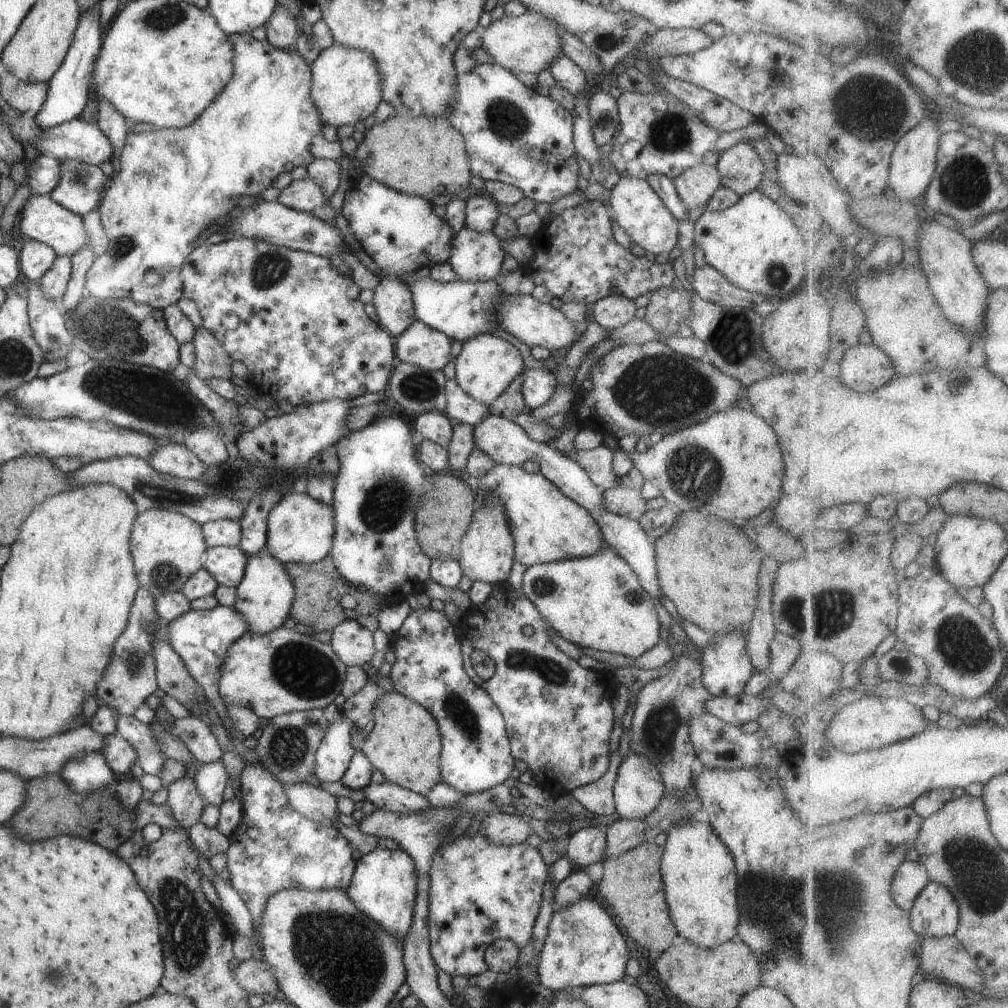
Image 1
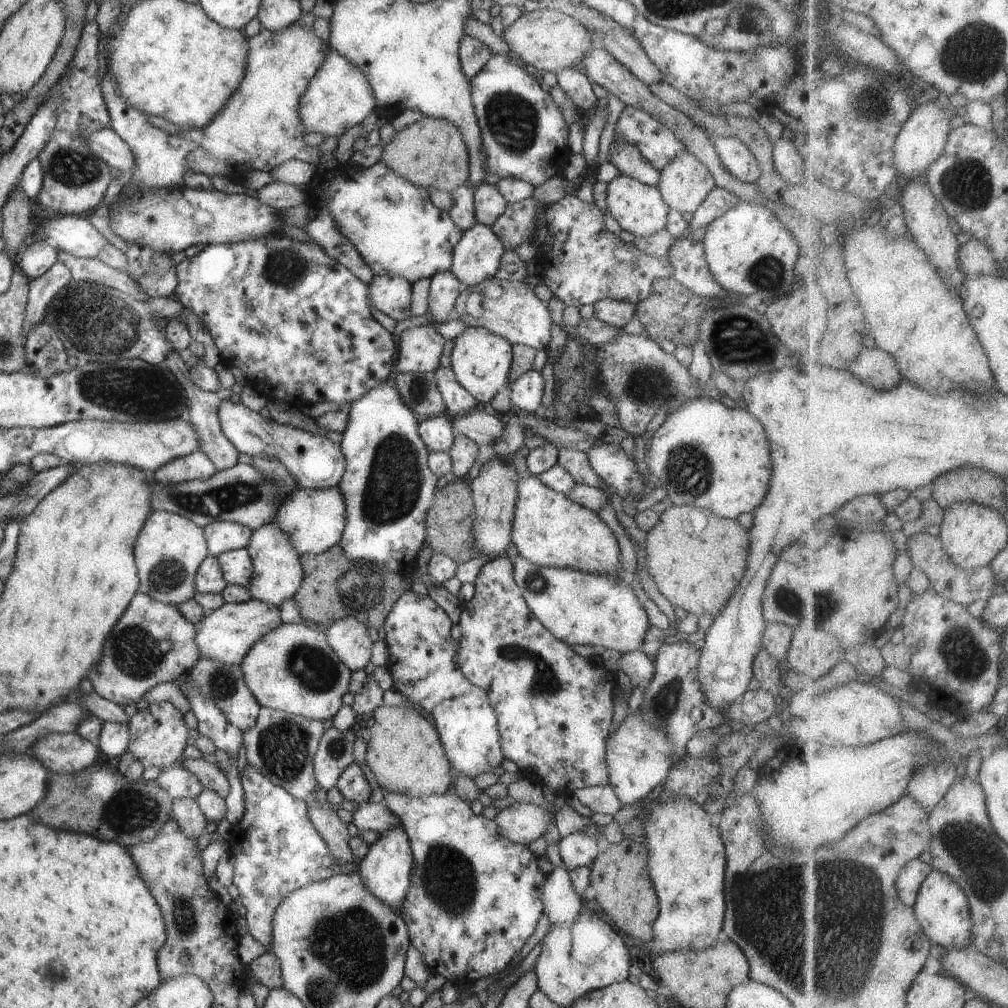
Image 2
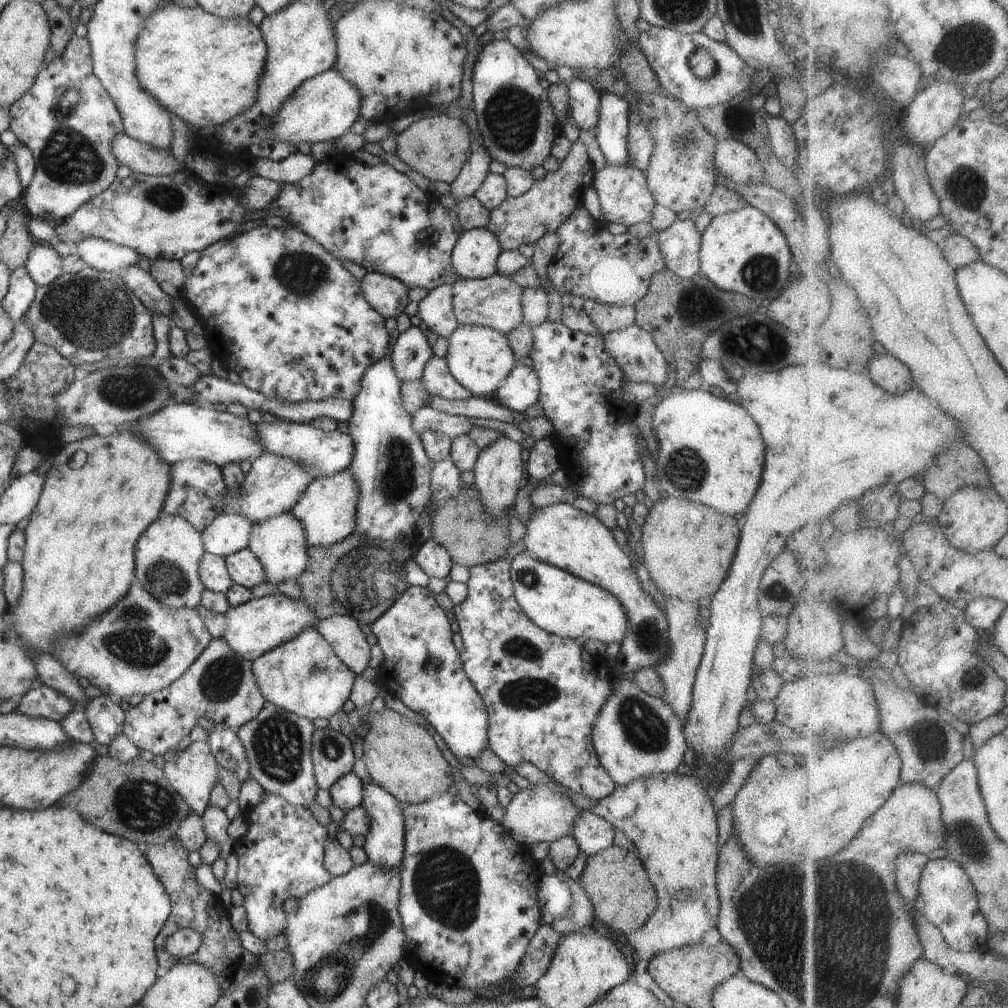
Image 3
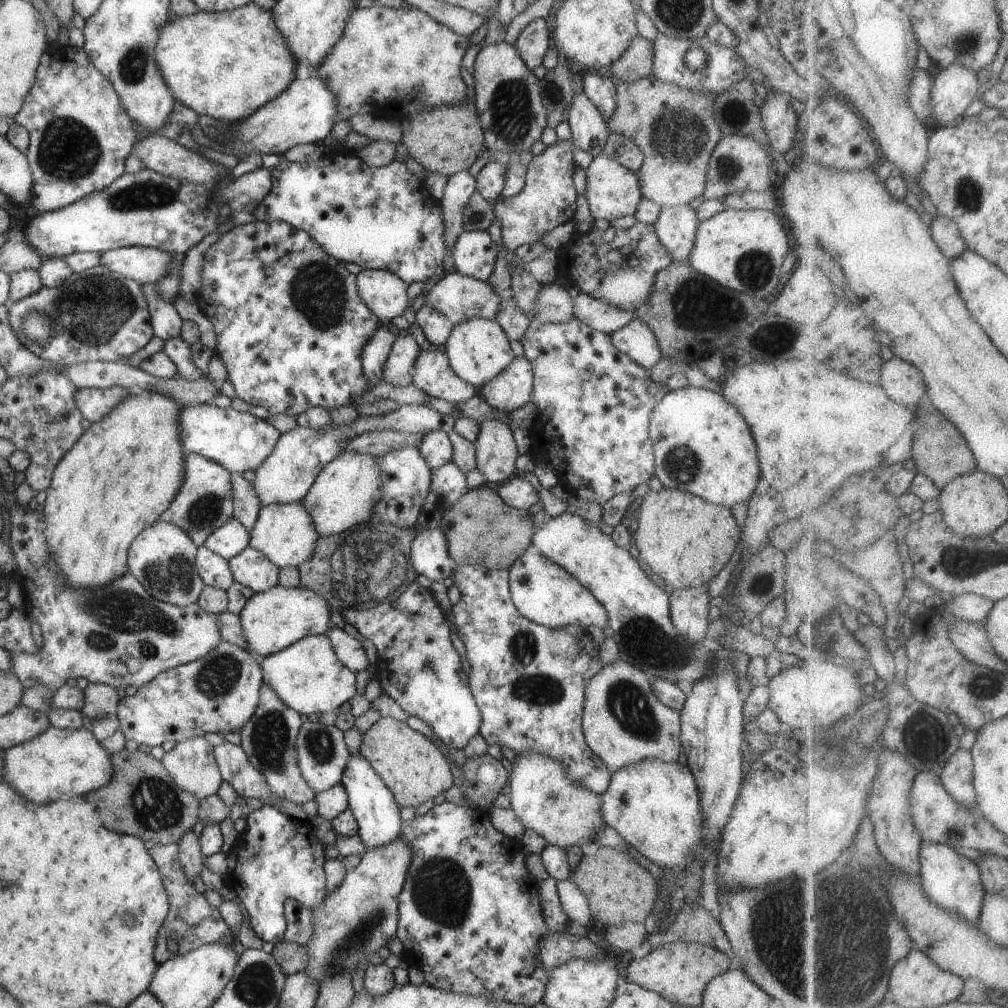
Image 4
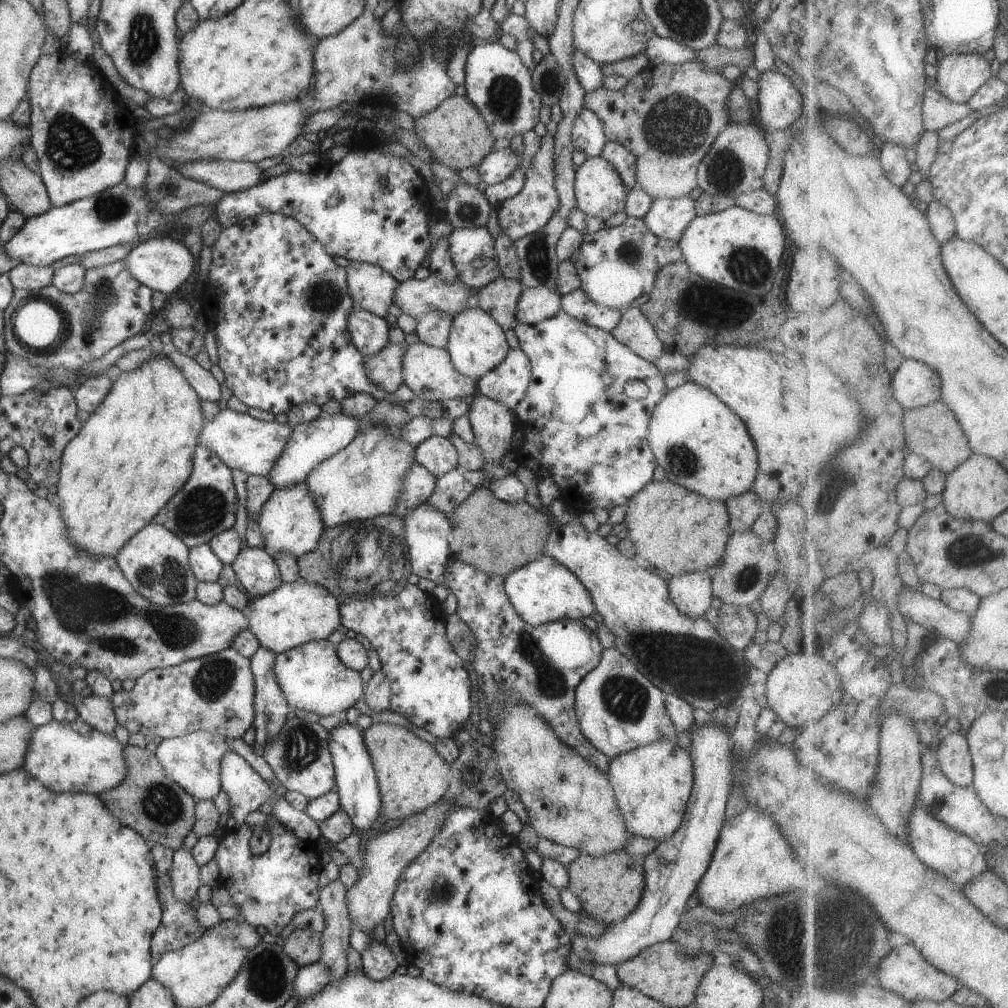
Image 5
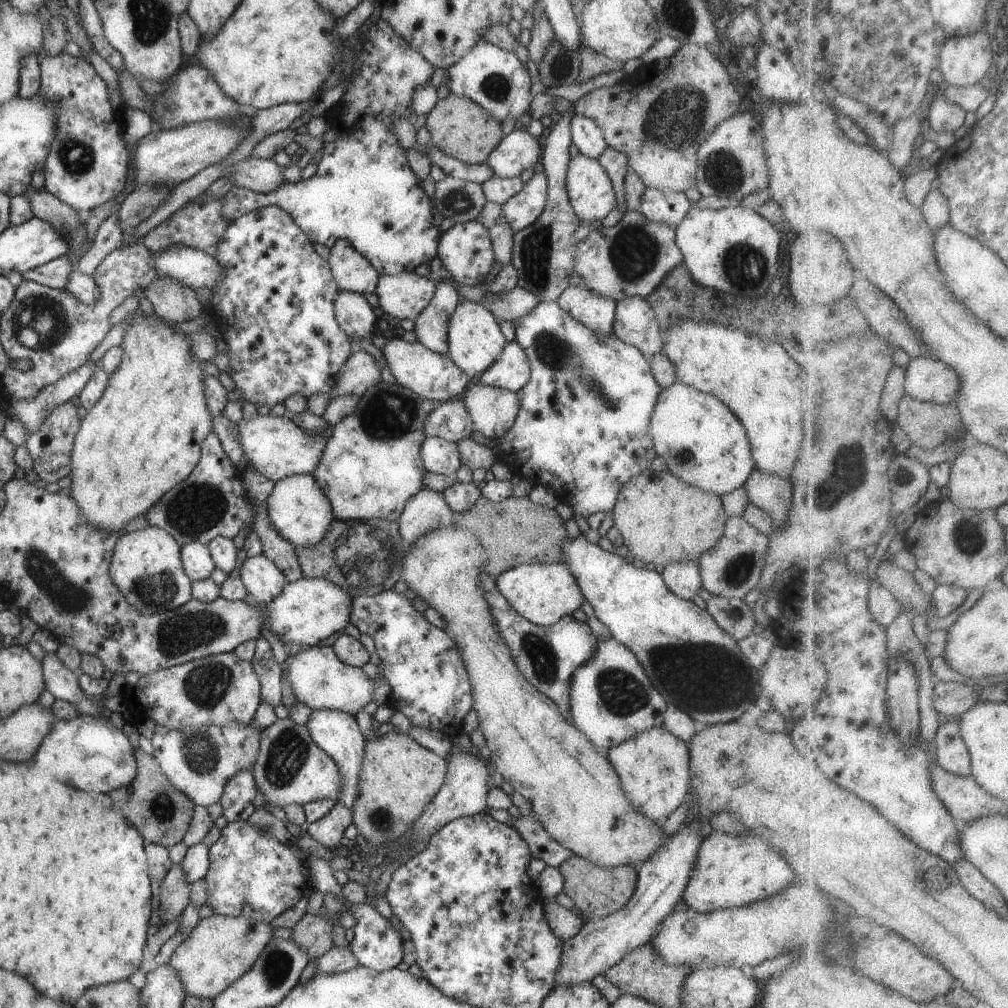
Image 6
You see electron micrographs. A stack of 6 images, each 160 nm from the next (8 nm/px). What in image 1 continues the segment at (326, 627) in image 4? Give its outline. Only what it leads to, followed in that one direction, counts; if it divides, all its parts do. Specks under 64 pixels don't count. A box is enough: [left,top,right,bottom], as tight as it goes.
[168,605,250,742]

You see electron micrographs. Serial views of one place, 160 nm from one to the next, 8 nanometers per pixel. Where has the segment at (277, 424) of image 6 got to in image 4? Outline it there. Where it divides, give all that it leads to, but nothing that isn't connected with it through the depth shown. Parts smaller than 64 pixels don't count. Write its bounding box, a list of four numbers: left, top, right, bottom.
[179,403,281,474]

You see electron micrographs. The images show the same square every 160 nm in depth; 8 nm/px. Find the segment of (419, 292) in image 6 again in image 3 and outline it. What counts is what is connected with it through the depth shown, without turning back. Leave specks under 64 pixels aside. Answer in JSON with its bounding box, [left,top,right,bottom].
[451,273,526,334]

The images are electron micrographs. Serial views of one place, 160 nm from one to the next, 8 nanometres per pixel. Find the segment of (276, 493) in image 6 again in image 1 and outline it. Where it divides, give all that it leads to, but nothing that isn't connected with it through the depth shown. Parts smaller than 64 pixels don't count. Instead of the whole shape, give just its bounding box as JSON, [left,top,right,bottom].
[233,546,295,634]

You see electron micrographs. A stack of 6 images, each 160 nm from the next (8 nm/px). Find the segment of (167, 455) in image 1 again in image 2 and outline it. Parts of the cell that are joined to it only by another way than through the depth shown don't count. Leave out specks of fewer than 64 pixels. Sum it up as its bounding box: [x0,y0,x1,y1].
[153,451,216,487]

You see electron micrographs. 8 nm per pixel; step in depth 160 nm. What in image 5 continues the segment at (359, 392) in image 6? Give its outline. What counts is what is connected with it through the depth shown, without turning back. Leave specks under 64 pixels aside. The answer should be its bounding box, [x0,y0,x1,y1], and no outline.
[363,343,406,394]

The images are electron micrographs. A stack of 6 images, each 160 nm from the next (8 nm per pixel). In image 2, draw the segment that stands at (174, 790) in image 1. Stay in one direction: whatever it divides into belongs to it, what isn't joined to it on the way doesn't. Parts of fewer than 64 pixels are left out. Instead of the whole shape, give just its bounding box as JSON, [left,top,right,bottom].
[173,798,209,841]

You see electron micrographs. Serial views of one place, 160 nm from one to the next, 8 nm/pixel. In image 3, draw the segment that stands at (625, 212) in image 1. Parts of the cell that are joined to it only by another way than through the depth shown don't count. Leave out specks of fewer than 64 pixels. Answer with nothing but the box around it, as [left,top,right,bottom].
[591,162,657,227]

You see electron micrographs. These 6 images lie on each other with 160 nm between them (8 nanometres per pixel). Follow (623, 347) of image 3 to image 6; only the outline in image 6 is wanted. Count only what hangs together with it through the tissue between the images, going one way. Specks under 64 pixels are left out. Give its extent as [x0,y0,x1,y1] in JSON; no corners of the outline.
[613,295,664,358]

